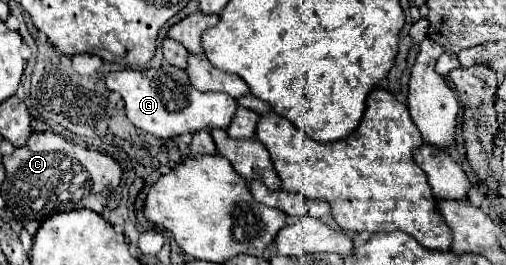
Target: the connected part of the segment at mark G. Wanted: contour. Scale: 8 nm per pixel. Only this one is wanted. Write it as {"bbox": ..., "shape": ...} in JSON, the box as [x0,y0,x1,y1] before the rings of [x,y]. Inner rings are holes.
{"bbox":[105,64,237,138],"shape":[[[163,64],[161,68],[149,70],[117,70],[109,72],[105,78],[109,90],[117,90],[125,100],[127,118],[137,128],[159,136],[159,138],[175,138],[181,134],[195,134],[207,128],[227,130],[237,102],[223,92],[199,92],[191,82],[185,70]]]}

